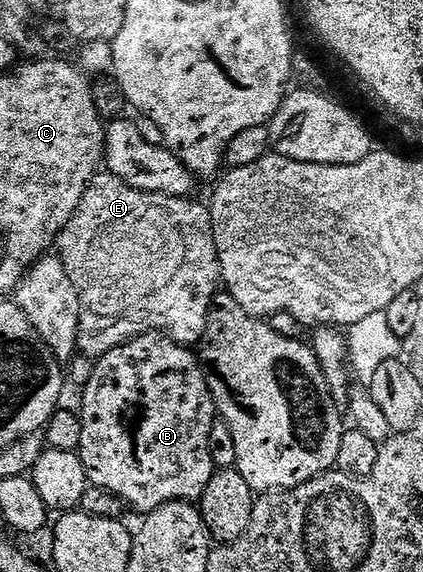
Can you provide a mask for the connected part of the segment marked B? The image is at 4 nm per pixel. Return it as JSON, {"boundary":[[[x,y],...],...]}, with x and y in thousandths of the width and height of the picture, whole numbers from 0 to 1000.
{"boundary":[[[338,580],[314,594],[298,596],[288,605],[260,612],[251,621],[225,631],[227,645],[199,678],[199,701],[184,712],[184,726],[191,738],[191,776],[184,785],[189,806],[199,809],[199,820],[210,841],[274,867],[286,867],[312,888],[324,888],[331,899],[348,899],[383,886],[385,881],[416,876],[463,878],[475,872],[482,858],[496,850],[501,834],[515,823],[515,811],[501,806],[501,747],[515,741],[511,706],[501,701],[501,684],[492,678],[492,661],[466,617],[452,607],[437,605],[402,593],[390,580]]]}

